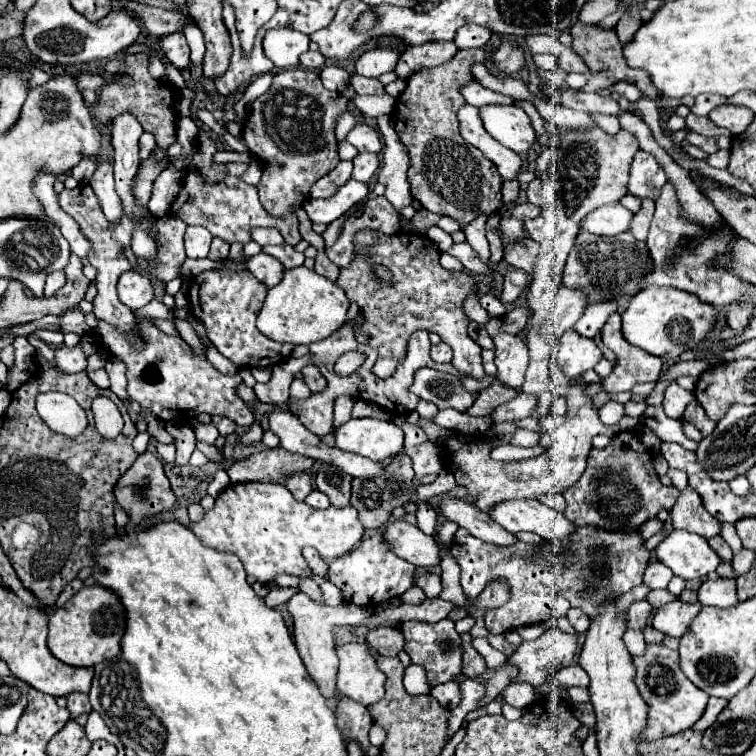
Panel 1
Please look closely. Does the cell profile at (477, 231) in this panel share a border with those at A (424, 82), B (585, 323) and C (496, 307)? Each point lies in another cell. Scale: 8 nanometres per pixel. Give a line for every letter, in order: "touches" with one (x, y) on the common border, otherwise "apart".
A: touches (475, 218)
B: apart
C: apart

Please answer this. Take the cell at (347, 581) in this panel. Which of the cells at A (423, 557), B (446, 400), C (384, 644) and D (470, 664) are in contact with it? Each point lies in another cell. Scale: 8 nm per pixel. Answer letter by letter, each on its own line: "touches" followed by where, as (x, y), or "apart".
A: touches (396, 554)
B: apart
C: apart
D: apart

